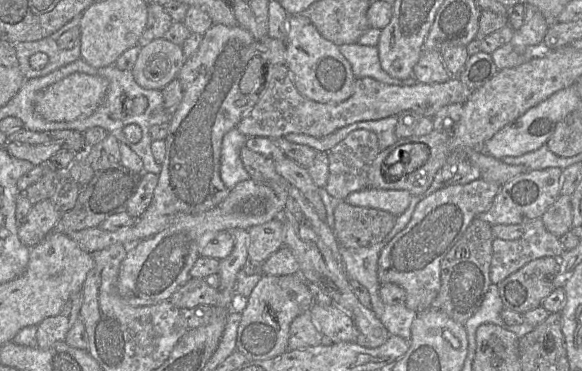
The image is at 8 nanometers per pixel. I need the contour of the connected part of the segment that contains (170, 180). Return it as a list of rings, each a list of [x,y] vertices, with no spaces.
[[[213,24],[205,32],[198,50],[186,59],[177,75],[183,98],[169,120],[168,134],[164,139],[166,156],[150,206],[129,227],[117,231],[86,228],[68,234],[82,250],[93,254],[114,244],[123,244],[125,247],[136,245],[164,230],[173,221],[174,214],[203,213],[224,201],[229,189],[220,176],[222,139],[252,110],[265,89],[264,65],[258,90],[243,94],[239,89],[240,79],[253,57],[273,64],[286,64],[285,41],[269,36],[257,40],[239,25]]]

